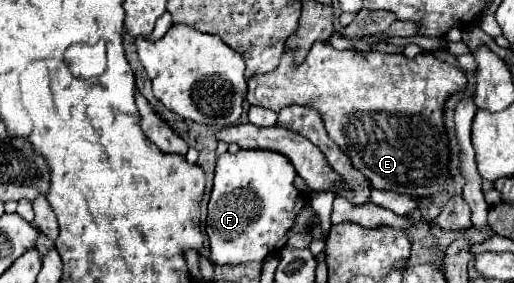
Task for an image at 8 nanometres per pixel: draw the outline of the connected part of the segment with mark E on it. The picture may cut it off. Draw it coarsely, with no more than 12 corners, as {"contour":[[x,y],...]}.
{"contour":[[338,51],[248,79],[304,105],[378,189],[446,189],[444,101],[464,73],[422,51]]}

